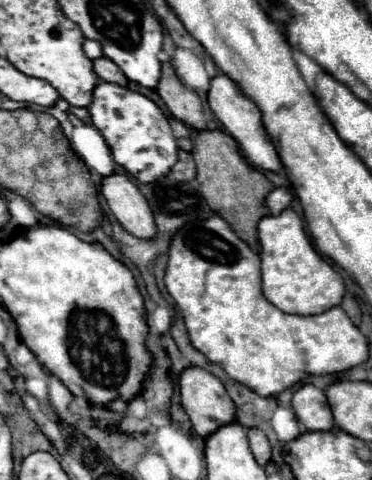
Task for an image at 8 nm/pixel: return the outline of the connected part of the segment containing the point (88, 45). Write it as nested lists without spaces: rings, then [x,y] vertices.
[[[87,39],[87,41],[83,43],[83,51],[85,51],[85,55],[87,55],[89,59],[99,59],[99,57],[103,57],[101,43],[99,43],[99,41],[93,41],[93,39]]]

